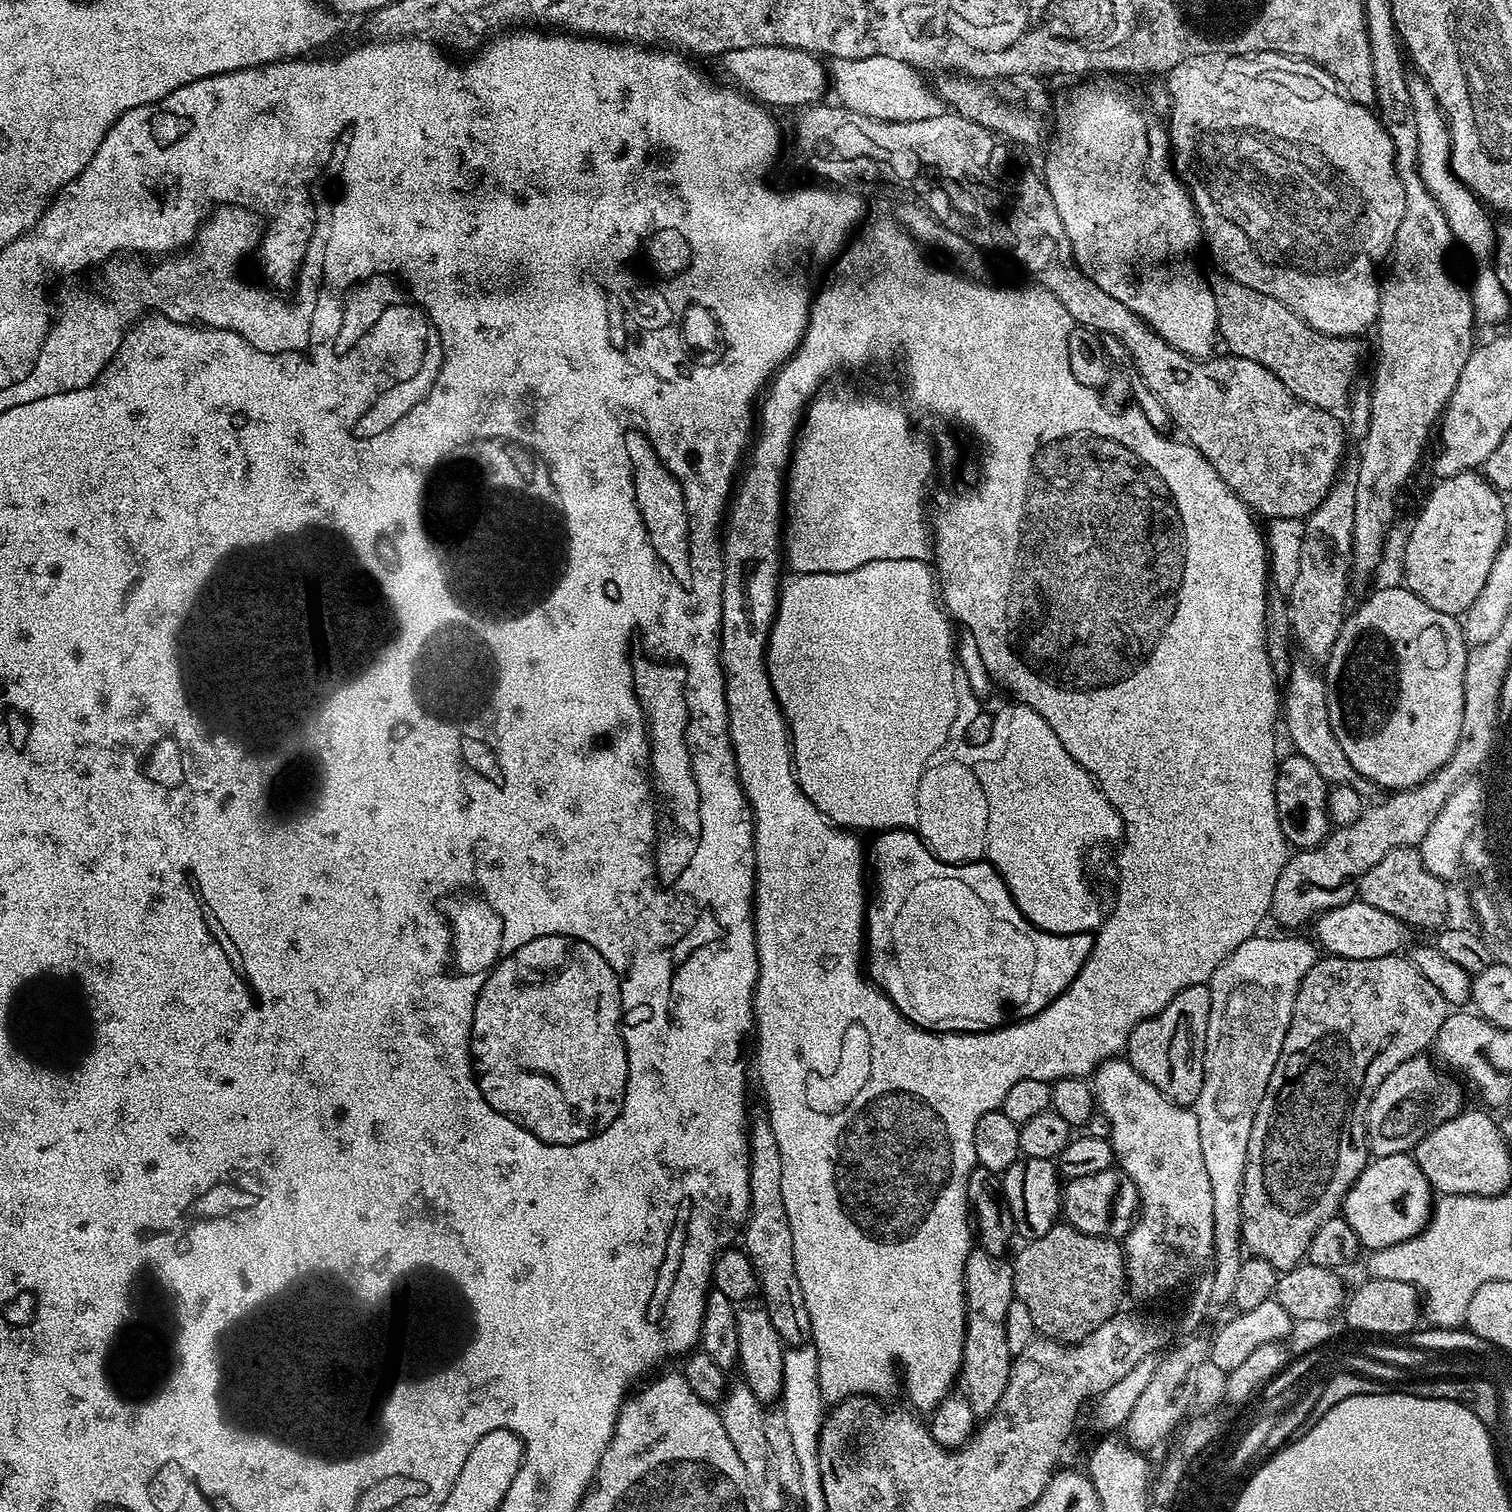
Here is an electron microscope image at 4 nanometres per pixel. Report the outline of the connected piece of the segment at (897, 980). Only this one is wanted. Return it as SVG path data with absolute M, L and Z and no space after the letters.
M886 828L870 844L870 868L876 871L876 893L871 893L866 908L866 972L877 988L892 999L892 1004L912 1024L925 1028L929 1034L956 1034L963 1030L971 1034L977 1030L995 1030L1013 1022L1028 1020L1037 1016L1052 1001L1062 995L1074 982L1074 978L1088 961L1092 953L1093 933L1079 932L1069 936L1055 936L1053 932L1044 932L1036 928L1022 915L1007 886L997 874L996 869L987 862L966 864L943 864L937 861L935 854L915 831L907 828Z

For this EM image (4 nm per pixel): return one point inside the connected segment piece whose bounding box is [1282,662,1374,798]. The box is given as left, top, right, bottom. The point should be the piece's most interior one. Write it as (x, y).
(1304, 708)

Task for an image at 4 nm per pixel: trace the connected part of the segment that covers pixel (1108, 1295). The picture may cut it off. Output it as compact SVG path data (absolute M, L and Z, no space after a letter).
M1058 1222L1052 1227L1050 1234L1042 1234L1042 1238L1029 1240L1023 1246L1025 1248L1017 1254L1016 1260L1013 1259L1011 1261L1014 1290L1016 1291L1015 1299L1020 1300L1022 1306L1026 1306L1026 1310L1030 1310L1030 1318L1034 1318L1034 1326L1041 1337L1049 1340L1058 1340L1062 1344L1079 1344L1091 1332L1098 1330L1098 1326L1102 1326L1102 1322L1109 1320L1115 1312L1121 1311L1123 1304L1120 1303L1124 1300L1124 1292L1126 1296L1126 1261L1124 1258L1124 1249L1115 1239L1107 1236L1084 1234L1082 1230L1078 1230L1066 1222Z

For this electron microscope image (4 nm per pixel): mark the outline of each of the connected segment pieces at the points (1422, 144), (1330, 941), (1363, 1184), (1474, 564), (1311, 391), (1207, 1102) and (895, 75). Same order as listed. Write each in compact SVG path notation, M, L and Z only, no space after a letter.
M1423 78L1409 79L1410 102L1414 102L1414 119L1418 122L1418 170L1426 190L1446 214L1446 222L1452 231L1452 239L1461 244L1476 259L1476 273L1470 283L1472 311L1475 319L1484 324L1496 324L1508 316L1510 302L1506 292L1502 290L1502 282L1498 282L1498 274L1494 267L1494 253L1498 239L1497 229L1492 228L1488 218L1489 211L1479 196L1470 191L1459 178L1452 173L1452 135L1448 133L1448 119L1440 111L1440 103L1434 98L1434 90L1430 90Z
M1359 898L1329 912L1321 912L1314 921L1314 927L1316 927L1315 943L1325 953L1342 958L1395 956L1409 947L1410 929L1408 925L1394 918L1394 914L1386 914L1386 910L1378 910L1378 906L1370 906Z
M1399 1152L1369 1159L1362 1174L1344 1195L1342 1215L1350 1226L1354 1226L1354 1234L1358 1234L1361 1245L1375 1250L1417 1236L1431 1220L1433 1207L1434 1189L1426 1174L1422 1174L1409 1153Z
M1476 470L1445 476L1437 484L1408 532L1403 583L1434 610L1460 618L1482 594L1490 566L1506 542L1505 497Z
M1216 274L1210 287L1218 310L1218 336L1231 355L1266 366L1299 400L1316 408L1338 412L1347 407L1362 352L1357 341L1314 330L1278 299L1243 286L1230 276Z
M1257 934L1251 936L1238 950L1234 950L1214 970L1211 981L1208 984L1210 990L1210 1018L1206 1022L1206 1050L1204 1051L1204 1081L1202 1082L1202 1094L1198 1094L1194 1111L1198 1118L1198 1136L1202 1138L1202 1158L1206 1162L1206 1172L1210 1174L1210 1190L1214 1194L1214 1265L1216 1270L1210 1274L1212 1282L1211 1303L1228 1304L1234 1294L1234 1286L1237 1285L1238 1270L1242 1263L1242 1237L1240 1227L1242 1226L1242 1214L1240 1203L1242 1202L1242 1190L1244 1189L1244 1171L1246 1170L1246 1146L1250 1146L1250 1130L1254 1130L1254 1118L1258 1114L1258 1106L1262 1106L1262 1098L1266 1094L1266 1086L1270 1086L1270 1074L1274 1074L1274 1066L1278 1062L1278 1054L1282 1050L1282 1042L1286 1038L1286 1030L1290 1026L1290 1018L1294 1010L1294 998L1298 994L1300 980L1306 978L1306 974L1314 967L1318 959L1318 948L1311 939L1303 940L1300 934L1280 934L1284 936L1264 936Z
M875 55L864 59L833 59L828 69L837 101L852 112L882 121L917 121L938 118L948 110L939 93L924 80L925 75L898 58Z

